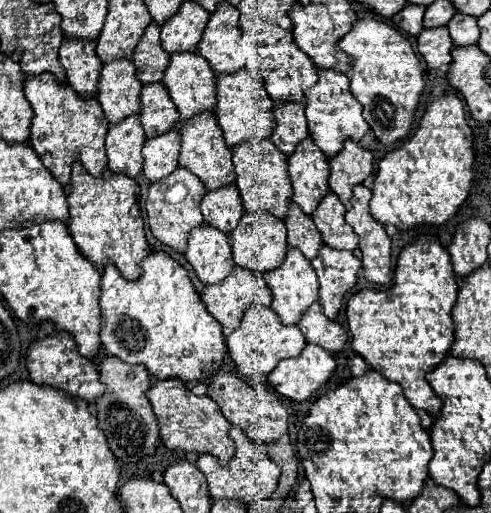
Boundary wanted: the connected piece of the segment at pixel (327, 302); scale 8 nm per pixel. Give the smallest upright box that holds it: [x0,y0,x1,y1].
[311,244,361,320]

